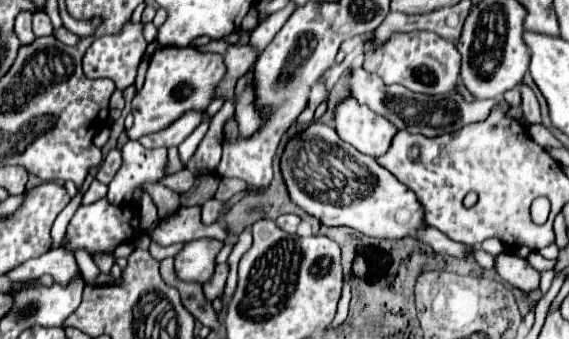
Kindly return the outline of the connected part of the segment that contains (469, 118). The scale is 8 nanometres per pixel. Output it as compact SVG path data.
M361 67L351 71L349 93L359 103L367 103L375 113L387 117L397 129L403 129L407 133L421 133L425 137L439 137L443 133L455 133L463 125L471 125L475 121L485 121L485 117L489 117L491 109L499 103L499 99L463 101L463 97L459 97L459 93L455 93L455 91L451 91L447 97L413 93L413 91L405 89L403 85L385 85L379 77L375 77L373 73L367 73Z

